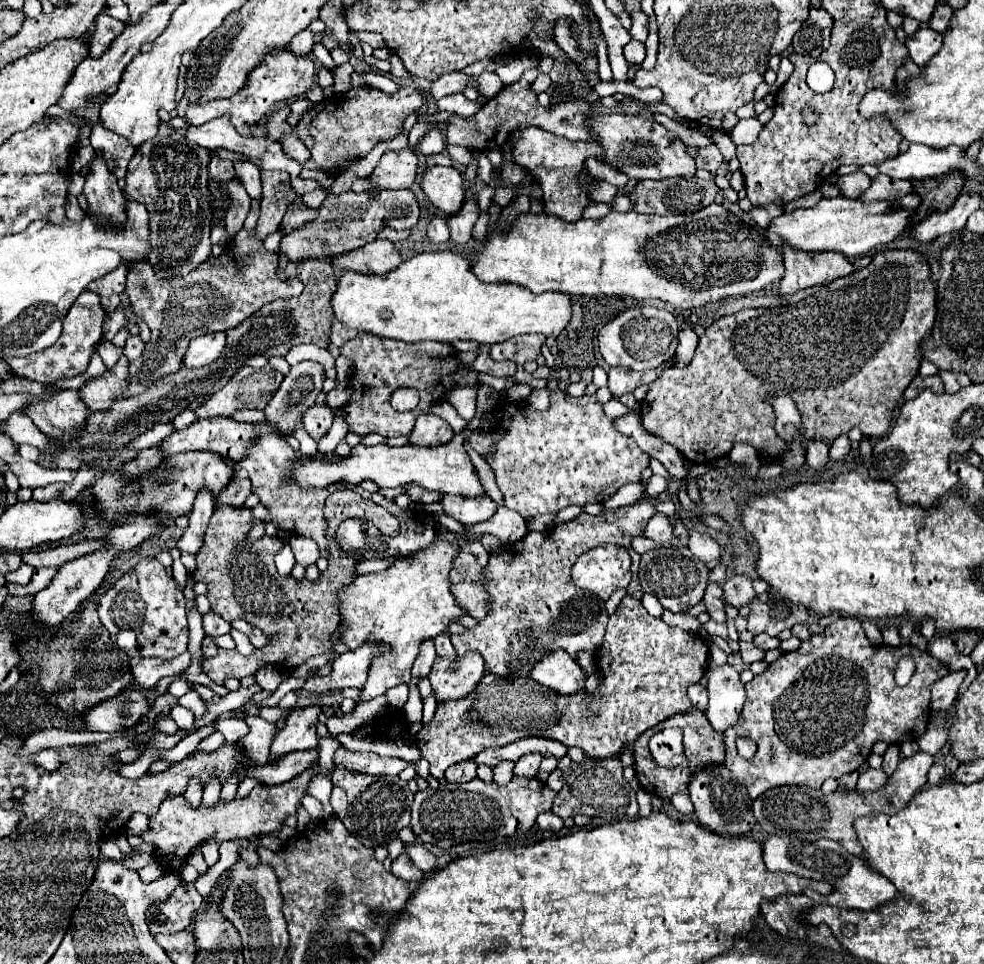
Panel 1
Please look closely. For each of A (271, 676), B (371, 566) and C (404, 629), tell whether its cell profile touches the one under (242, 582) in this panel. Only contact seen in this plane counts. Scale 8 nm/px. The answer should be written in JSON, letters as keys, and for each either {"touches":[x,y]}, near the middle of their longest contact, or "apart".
{"A":{"touches":[268,664]},"B":{"touches":[354,569]},"C":{"touches":[339,600]}}

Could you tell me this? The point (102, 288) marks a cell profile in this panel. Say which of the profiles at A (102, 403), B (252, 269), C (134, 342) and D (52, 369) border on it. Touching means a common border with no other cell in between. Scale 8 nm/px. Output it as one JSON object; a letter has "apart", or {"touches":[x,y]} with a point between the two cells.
{"A":"apart","B":{"touches":[126,279]},"C":"apart","D":{"touches":[93,292]}}

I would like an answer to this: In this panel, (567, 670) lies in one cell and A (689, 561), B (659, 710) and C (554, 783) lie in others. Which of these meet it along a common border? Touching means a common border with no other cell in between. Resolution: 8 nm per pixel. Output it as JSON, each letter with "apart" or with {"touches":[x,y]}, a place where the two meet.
{"A":"apart","B":{"touches":[553,690]},"C":"apart"}

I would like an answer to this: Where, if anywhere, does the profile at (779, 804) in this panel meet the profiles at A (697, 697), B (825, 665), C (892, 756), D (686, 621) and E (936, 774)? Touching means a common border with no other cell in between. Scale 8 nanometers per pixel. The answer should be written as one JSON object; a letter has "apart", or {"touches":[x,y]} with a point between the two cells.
{"A":"apart","B":{"touches":[789,785]},"C":{"touches":[895,768]},"D":"apart","E":{"touches":[928,771]}}

